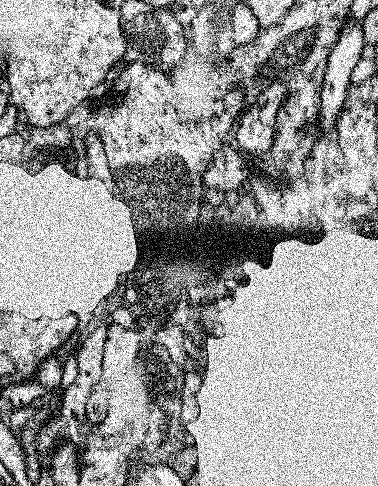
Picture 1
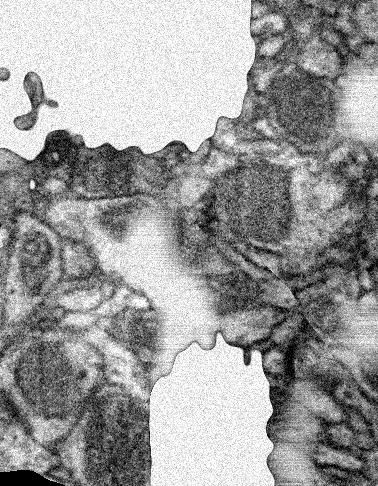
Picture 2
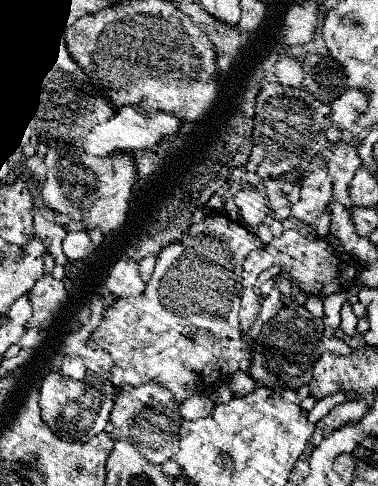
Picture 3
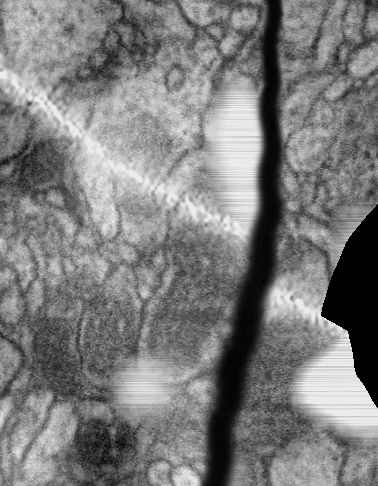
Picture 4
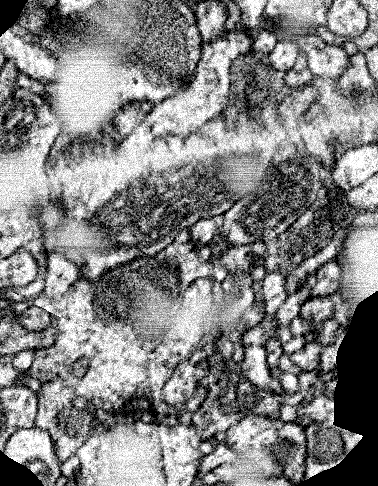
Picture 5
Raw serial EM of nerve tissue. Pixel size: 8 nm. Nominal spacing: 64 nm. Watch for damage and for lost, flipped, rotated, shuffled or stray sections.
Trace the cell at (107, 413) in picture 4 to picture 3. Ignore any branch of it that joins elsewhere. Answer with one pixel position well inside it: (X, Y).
(289, 72)

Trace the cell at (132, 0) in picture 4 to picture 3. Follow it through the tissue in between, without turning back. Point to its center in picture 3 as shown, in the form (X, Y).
(146, 414)

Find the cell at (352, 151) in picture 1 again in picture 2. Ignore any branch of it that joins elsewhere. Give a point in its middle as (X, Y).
(311, 429)

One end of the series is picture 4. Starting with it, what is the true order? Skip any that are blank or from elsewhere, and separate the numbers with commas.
4, 5, 1, 3, 2

